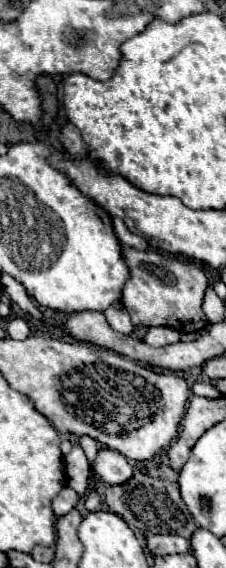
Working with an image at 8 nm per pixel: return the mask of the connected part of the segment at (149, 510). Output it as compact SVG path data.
M136 470L136 474L122 486L108 486L106 504L126 524L142 530L144 534L178 534L182 538L190 538L192 532L198 528L192 514L180 498L180 490L170 482L148 476L142 470Z

